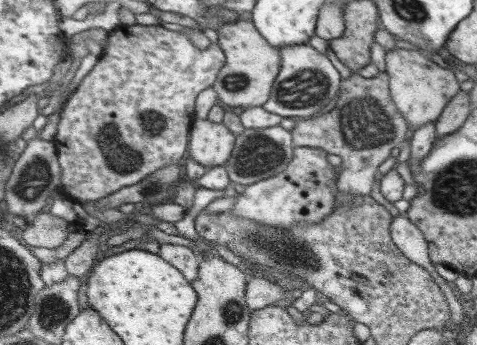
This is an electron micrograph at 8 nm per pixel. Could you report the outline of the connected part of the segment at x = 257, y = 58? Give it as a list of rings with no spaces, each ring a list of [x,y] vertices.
[[[238,18],[234,22],[224,23],[216,31],[217,45],[221,45],[222,52],[226,55],[225,66],[221,67],[212,86],[217,100],[225,108],[262,106],[269,98],[270,89],[281,68],[280,49],[271,45],[246,19]]]

